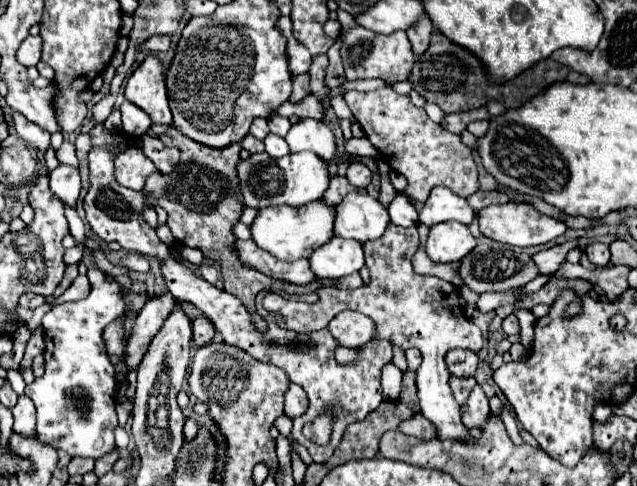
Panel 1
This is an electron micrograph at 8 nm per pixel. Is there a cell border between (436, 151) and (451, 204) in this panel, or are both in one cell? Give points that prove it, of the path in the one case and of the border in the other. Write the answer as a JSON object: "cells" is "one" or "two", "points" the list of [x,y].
{"cells":"two","points":[[424,203],[427,201],[430,191],[437,186],[447,187],[456,195],[467,198]]}

